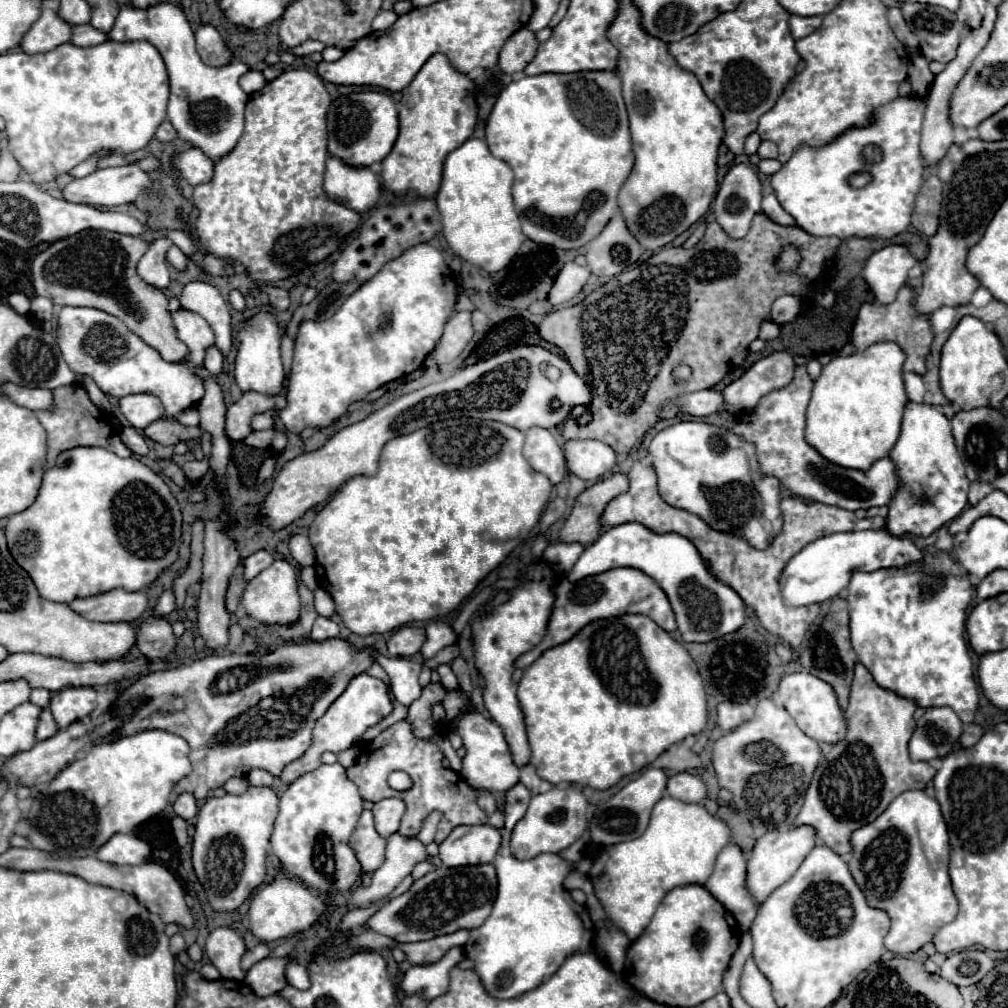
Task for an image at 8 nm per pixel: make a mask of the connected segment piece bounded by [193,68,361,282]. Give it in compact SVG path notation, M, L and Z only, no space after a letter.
M305 68L287 70L287 72L279 74L275 80L267 82L259 92L249 96L249 104L247 104L247 112L245 112L245 132L239 138L235 150L215 162L215 174L207 184L195 186L193 196L195 196L195 206L199 208L197 234L201 238L201 244L207 246L207 250L217 258L235 258L235 260L243 262L245 270L249 272L249 276L253 280L259 280L259 282L283 280L293 274L293 268L295 268L295 272L299 272L305 268L305 264L323 260L325 256L333 254L343 244L343 240L361 224L361 218L357 212L353 212L345 204L331 204L333 200L329 200L327 194L323 192L323 174L325 174L325 160L327 160L327 108L329 108L329 104L331 104L331 98L327 94L323 80L317 74L311 74Z

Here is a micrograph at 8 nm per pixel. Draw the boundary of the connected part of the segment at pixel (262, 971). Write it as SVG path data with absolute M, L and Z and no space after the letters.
M263 958L247 970L245 982L253 988L257 996L277 994L287 984L285 966L285 958Z

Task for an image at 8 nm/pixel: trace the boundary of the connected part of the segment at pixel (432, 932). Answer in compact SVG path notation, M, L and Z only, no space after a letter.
M493 864L461 866L461 868L439 866L429 874L425 874L423 878L415 880L405 894L383 904L365 926L379 934L395 938L397 942L431 940L435 936L451 934L461 928L467 930L479 928L491 914L495 896L497 896L497 874Z

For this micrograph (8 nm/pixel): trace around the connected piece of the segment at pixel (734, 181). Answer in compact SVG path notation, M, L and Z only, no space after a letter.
M731 166L715 196L713 212L731 238L743 238L749 232L753 216L761 212L761 180L751 166Z

